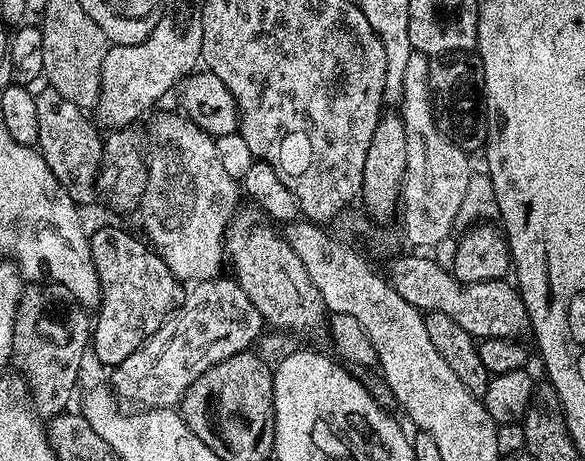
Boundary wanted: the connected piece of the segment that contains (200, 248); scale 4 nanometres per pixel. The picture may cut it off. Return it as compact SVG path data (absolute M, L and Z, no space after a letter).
M179 112L159 113L155 114L157 117L152 121L152 146L147 146L146 149L148 178L138 206L140 221L144 224L143 236L182 283L211 281L221 276L220 264L225 264L226 261L224 234L238 212L242 189L237 178L226 175L223 170L222 163L218 160L215 140L210 134Z

